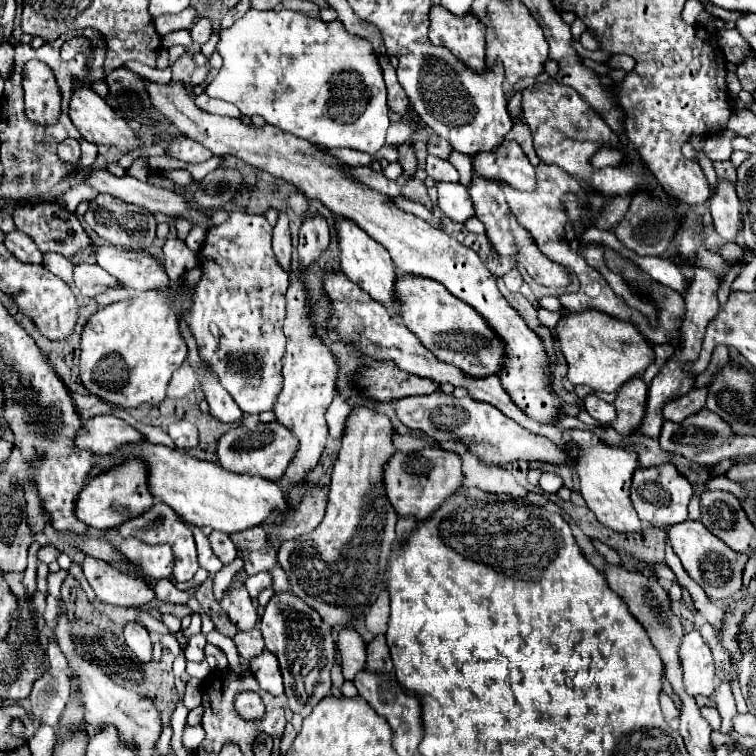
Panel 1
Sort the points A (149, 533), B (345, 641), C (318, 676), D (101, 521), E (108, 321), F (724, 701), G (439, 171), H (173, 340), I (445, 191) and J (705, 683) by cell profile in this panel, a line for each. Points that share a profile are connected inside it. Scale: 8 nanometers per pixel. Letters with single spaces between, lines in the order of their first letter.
A
B
C
D
E H
F
G
I
J

